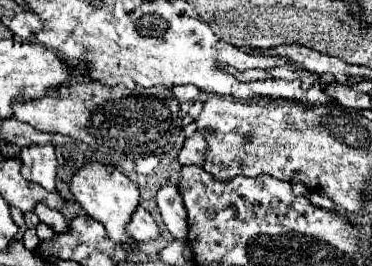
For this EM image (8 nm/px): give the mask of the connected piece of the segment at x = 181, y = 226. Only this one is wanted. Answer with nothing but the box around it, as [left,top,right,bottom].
[156,186,186,240]

